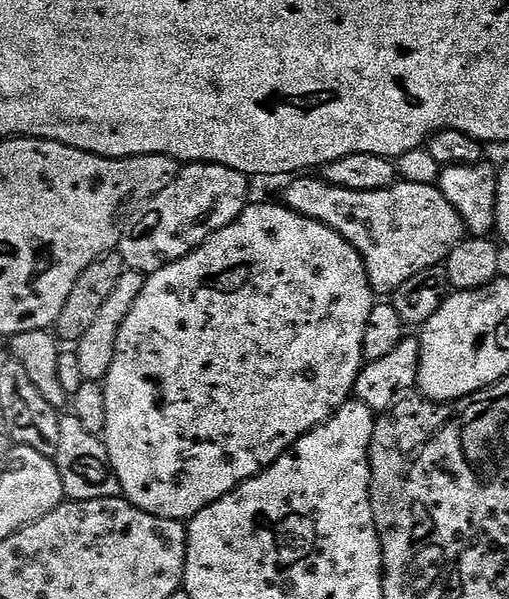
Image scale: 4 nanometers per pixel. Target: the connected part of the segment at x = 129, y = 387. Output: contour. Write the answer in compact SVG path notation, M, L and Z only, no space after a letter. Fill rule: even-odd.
M258 203L248 205L242 211L242 216L235 223L229 225L211 235L197 251L190 252L185 259L171 261L165 265L159 266L158 270L153 272L143 282L142 291L138 294L138 300L132 305L132 309L128 313L128 317L122 322L121 329L118 330L118 340L116 341L116 349L114 350L114 360L110 366L109 373L106 374L104 380L104 413L106 414L106 424L102 430L104 442L106 444L106 452L110 458L112 469L116 473L116 477L122 486L122 495L127 503L131 503L133 507L139 507L144 513L155 515L158 519L173 519L175 521L189 521L194 516L199 515L206 507L212 506L217 499L223 499L229 495L231 491L235 491L242 484L247 483L249 479L254 479L261 475L267 467L271 467L280 456L293 447L297 439L307 435L308 432L316 427L328 422L335 413L337 413L343 405L354 395L354 383L361 376L364 366L362 357L362 346L364 345L364 329L368 325L368 317L374 311L376 306L376 292L370 286L370 278L366 272L364 261L360 257L360 253L348 241L344 241L335 233L319 223L305 219L302 215L295 214L288 207L279 205L273 207L270 203Z

